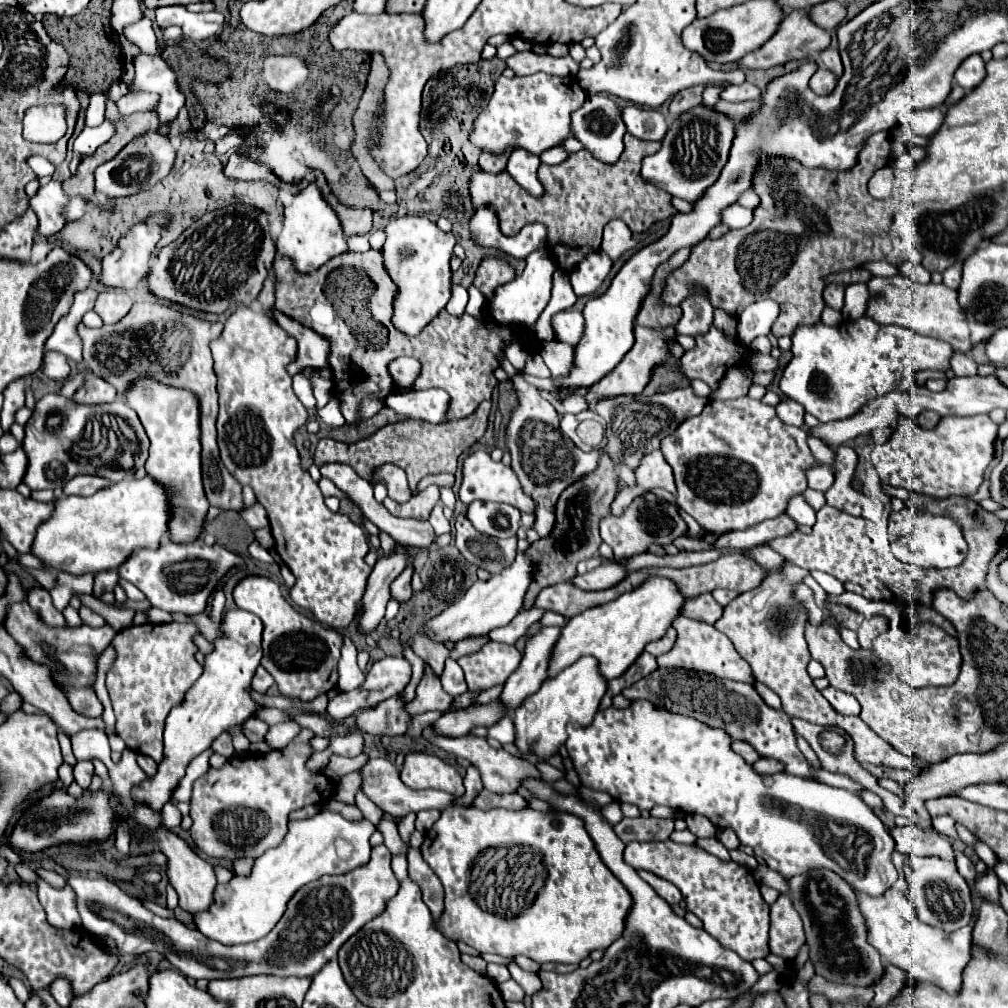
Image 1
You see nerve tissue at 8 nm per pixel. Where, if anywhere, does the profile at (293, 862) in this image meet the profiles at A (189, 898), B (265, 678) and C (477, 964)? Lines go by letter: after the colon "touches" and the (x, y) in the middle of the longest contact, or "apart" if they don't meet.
A: touches (211, 903)
B: apart
C: apart

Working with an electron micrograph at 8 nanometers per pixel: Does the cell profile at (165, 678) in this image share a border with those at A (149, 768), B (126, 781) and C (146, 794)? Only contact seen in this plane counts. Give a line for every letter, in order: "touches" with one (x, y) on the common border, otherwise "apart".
A: touches (148, 756)
B: touches (131, 750)
C: touches (169, 713)

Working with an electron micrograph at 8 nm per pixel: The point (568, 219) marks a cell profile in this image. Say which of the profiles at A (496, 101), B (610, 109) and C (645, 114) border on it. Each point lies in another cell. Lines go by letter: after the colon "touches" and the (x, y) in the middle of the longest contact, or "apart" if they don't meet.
A: touches (498, 152)
B: touches (606, 162)
C: touches (642, 138)

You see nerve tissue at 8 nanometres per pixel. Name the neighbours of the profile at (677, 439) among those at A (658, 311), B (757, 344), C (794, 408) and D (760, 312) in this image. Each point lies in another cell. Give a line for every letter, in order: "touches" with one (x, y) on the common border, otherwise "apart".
A: apart
B: apart
C: touches (783, 421)
D: apart

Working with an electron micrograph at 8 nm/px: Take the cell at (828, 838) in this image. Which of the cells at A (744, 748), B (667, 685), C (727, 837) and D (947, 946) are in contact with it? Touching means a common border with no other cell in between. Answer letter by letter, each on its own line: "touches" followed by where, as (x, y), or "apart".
A: touches (739, 754)
B: touches (686, 715)
C: touches (733, 832)
D: touches (875, 895)

